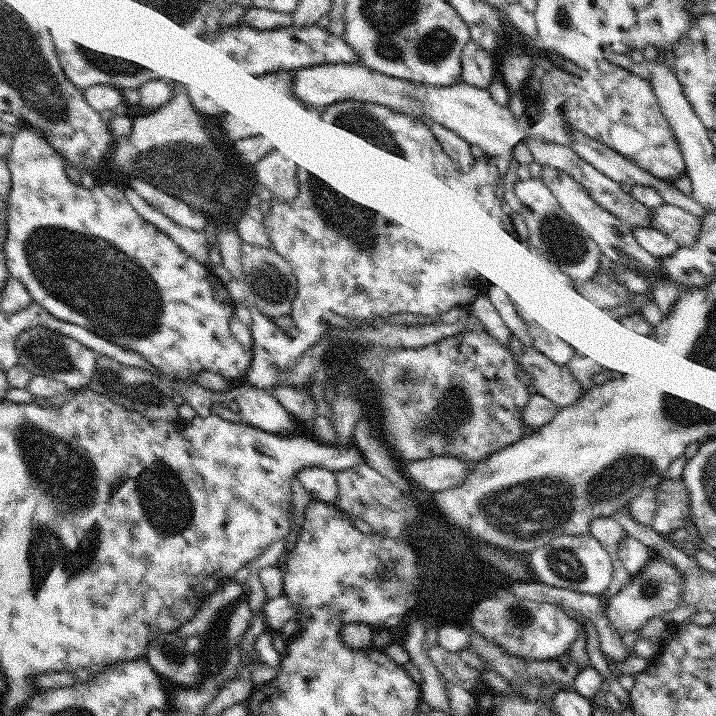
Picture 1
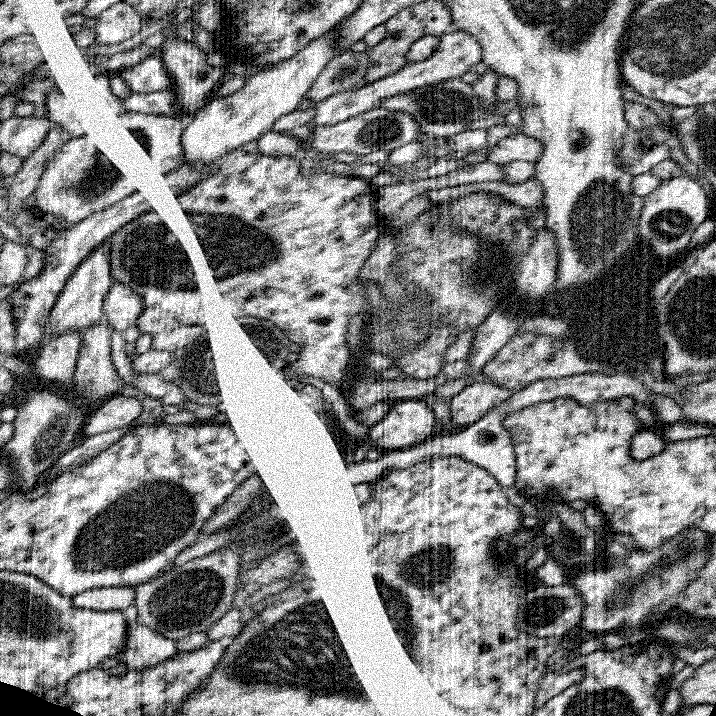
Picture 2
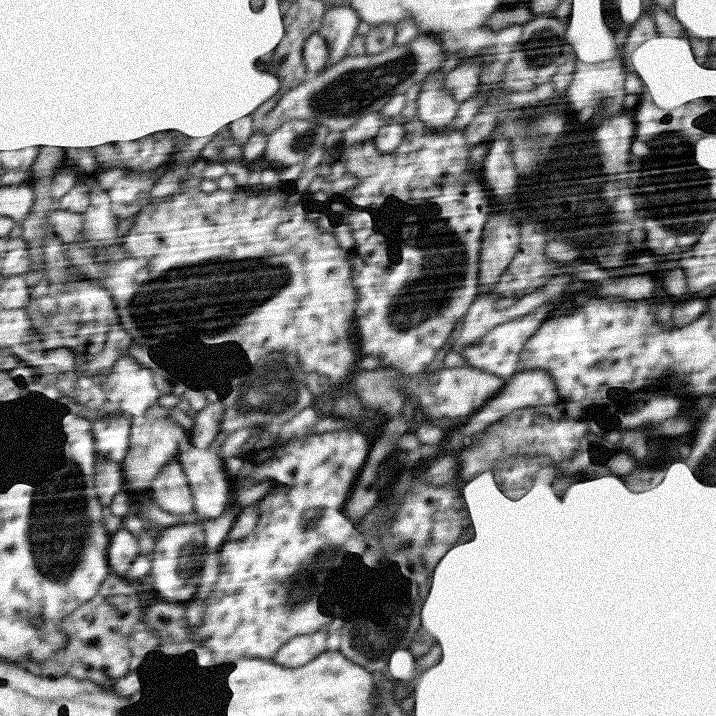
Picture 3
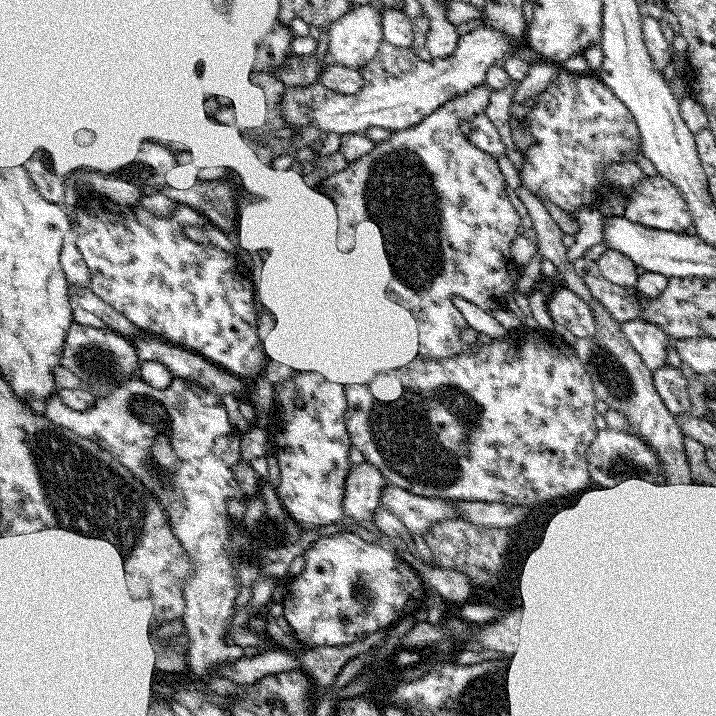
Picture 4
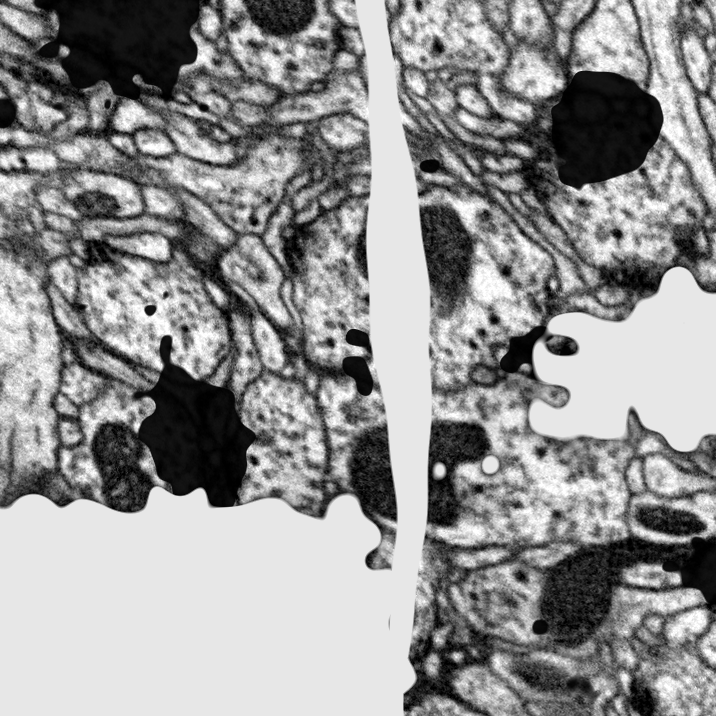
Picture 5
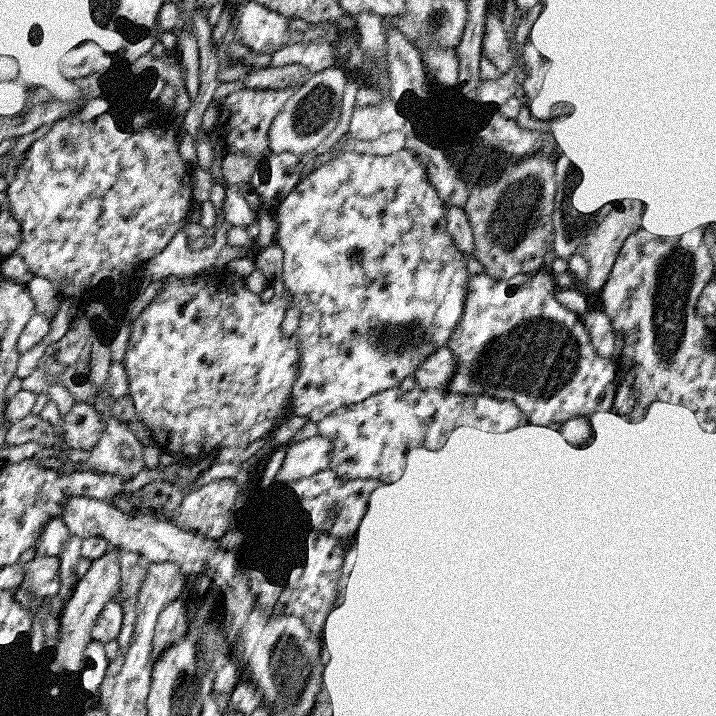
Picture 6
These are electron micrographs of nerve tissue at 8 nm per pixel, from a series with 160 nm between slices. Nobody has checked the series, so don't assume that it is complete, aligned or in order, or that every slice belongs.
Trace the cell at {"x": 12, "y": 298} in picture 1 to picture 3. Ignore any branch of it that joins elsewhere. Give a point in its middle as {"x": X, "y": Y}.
{"x": 299, "y": 649}

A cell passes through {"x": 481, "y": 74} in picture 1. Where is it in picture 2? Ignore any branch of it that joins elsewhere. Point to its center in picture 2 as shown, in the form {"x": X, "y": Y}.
{"x": 163, "y": 102}

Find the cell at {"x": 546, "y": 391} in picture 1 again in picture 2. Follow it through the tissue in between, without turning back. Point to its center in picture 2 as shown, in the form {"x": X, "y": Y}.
{"x": 520, "y": 147}

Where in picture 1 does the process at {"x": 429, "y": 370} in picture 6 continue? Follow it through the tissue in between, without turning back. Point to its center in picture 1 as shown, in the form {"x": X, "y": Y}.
{"x": 321, "y": 485}

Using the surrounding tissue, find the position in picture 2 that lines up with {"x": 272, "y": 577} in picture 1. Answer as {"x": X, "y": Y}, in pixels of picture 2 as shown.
{"x": 539, "y": 491}

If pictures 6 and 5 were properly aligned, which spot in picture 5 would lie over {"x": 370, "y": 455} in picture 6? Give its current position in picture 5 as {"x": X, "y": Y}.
{"x": 263, "y": 422}

